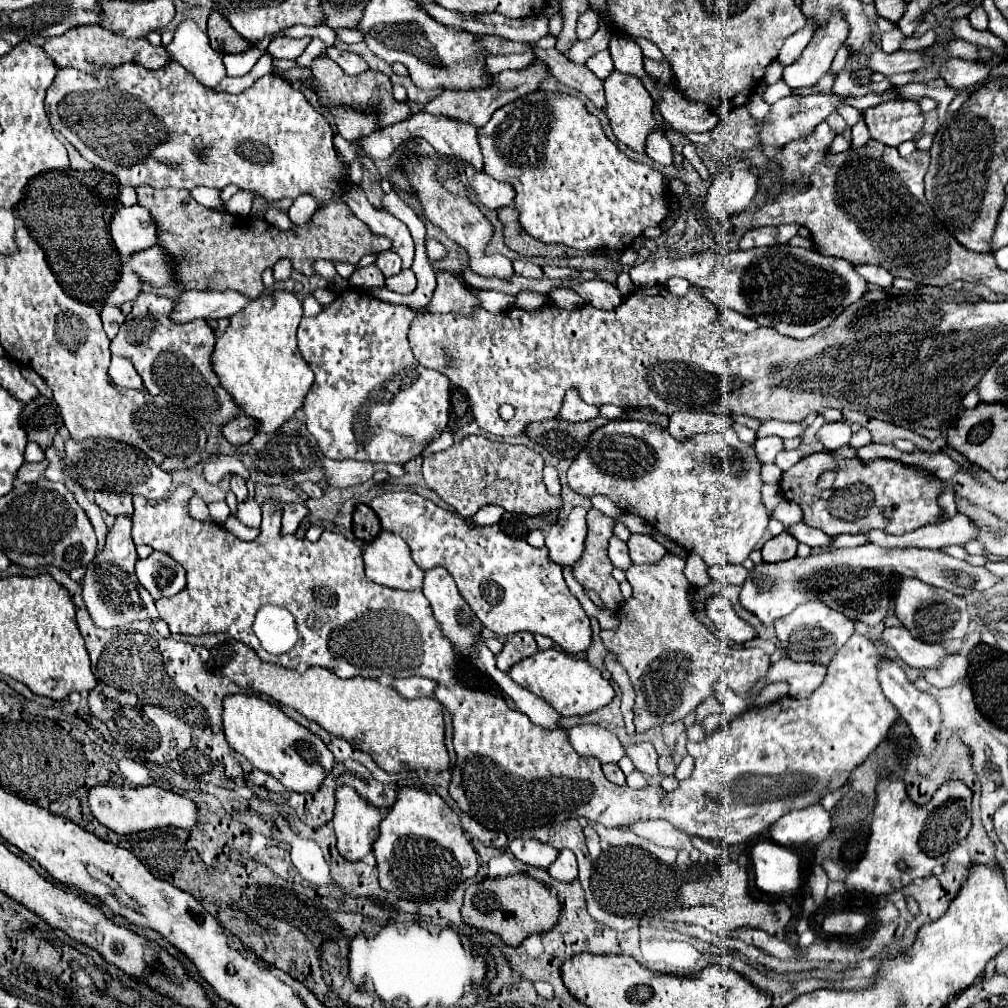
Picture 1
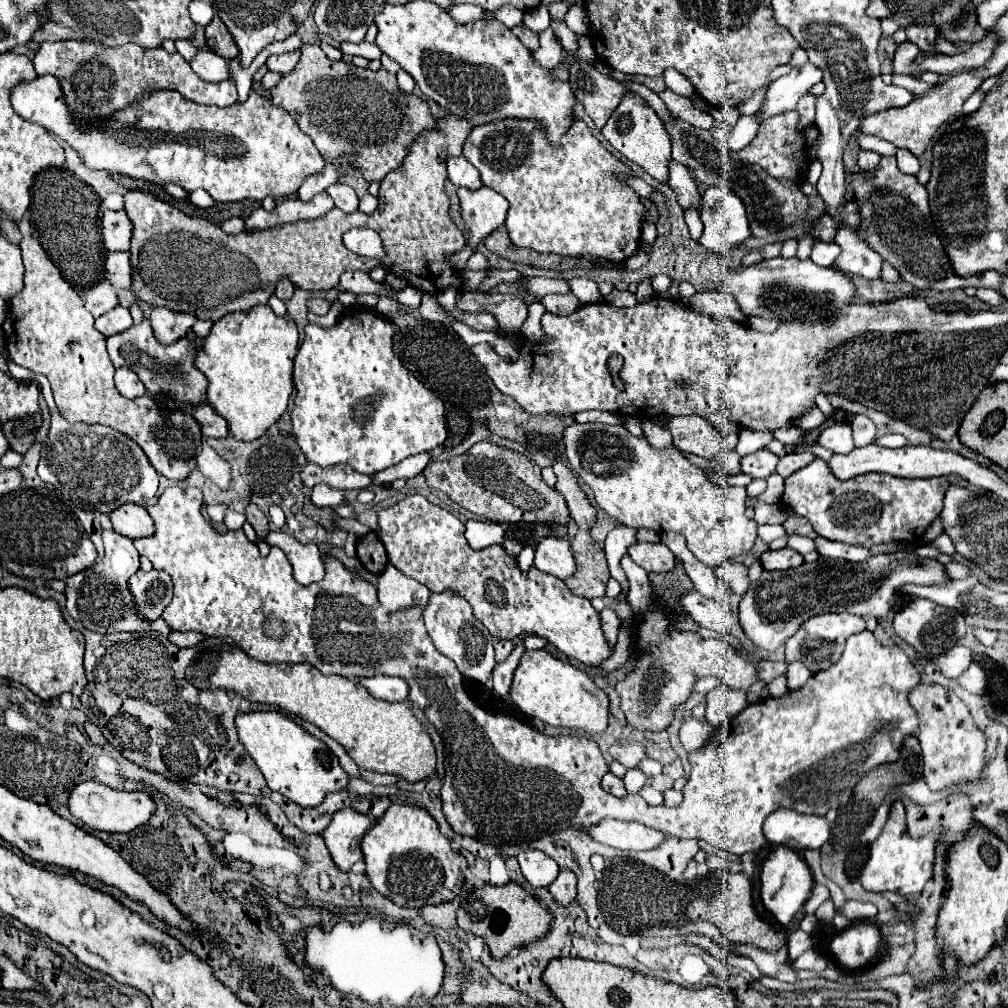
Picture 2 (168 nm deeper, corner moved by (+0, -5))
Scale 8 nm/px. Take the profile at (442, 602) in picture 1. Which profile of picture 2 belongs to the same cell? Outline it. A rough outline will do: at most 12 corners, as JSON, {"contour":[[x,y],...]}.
{"contour":[[432,593],[424,623],[458,671],[486,683],[494,637],[460,595]]}

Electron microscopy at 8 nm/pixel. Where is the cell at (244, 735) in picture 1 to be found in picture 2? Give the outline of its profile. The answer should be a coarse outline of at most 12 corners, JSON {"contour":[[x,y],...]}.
{"contour":[[282,713],[236,717],[268,787],[316,807],[348,785],[338,757]]}

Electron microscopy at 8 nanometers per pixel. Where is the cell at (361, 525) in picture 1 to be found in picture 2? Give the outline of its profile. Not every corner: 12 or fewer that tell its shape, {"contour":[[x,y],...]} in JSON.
{"contour":[[374,531],[358,539],[356,553],[374,575],[388,563]]}

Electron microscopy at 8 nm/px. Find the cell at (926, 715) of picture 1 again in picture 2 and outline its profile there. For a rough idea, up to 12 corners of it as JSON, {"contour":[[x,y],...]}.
{"contour":[[942,685],[910,695],[932,791],[976,781],[986,735]]}

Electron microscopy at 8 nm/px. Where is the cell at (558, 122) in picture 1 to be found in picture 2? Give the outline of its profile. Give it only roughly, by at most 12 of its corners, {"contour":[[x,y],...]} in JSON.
{"contour":[[574,123],[478,125],[462,155],[510,203],[514,247],[622,263],[632,171]]}

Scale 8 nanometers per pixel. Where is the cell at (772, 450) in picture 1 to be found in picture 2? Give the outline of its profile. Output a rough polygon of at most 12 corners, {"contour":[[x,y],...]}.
{"contour":[[766,449],[740,459],[742,473],[770,477],[778,457]]}

